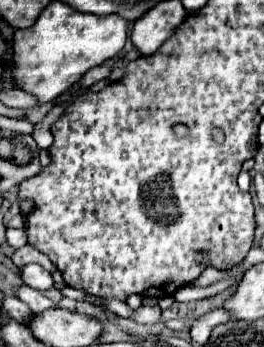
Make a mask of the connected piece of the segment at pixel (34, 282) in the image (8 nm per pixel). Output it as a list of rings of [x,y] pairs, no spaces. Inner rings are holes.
[[[28,264],[20,270],[20,278],[24,284],[28,284],[30,288],[36,288],[36,290],[50,290],[54,288],[54,280],[52,280],[52,274],[46,272],[44,268],[40,268],[40,264]]]

